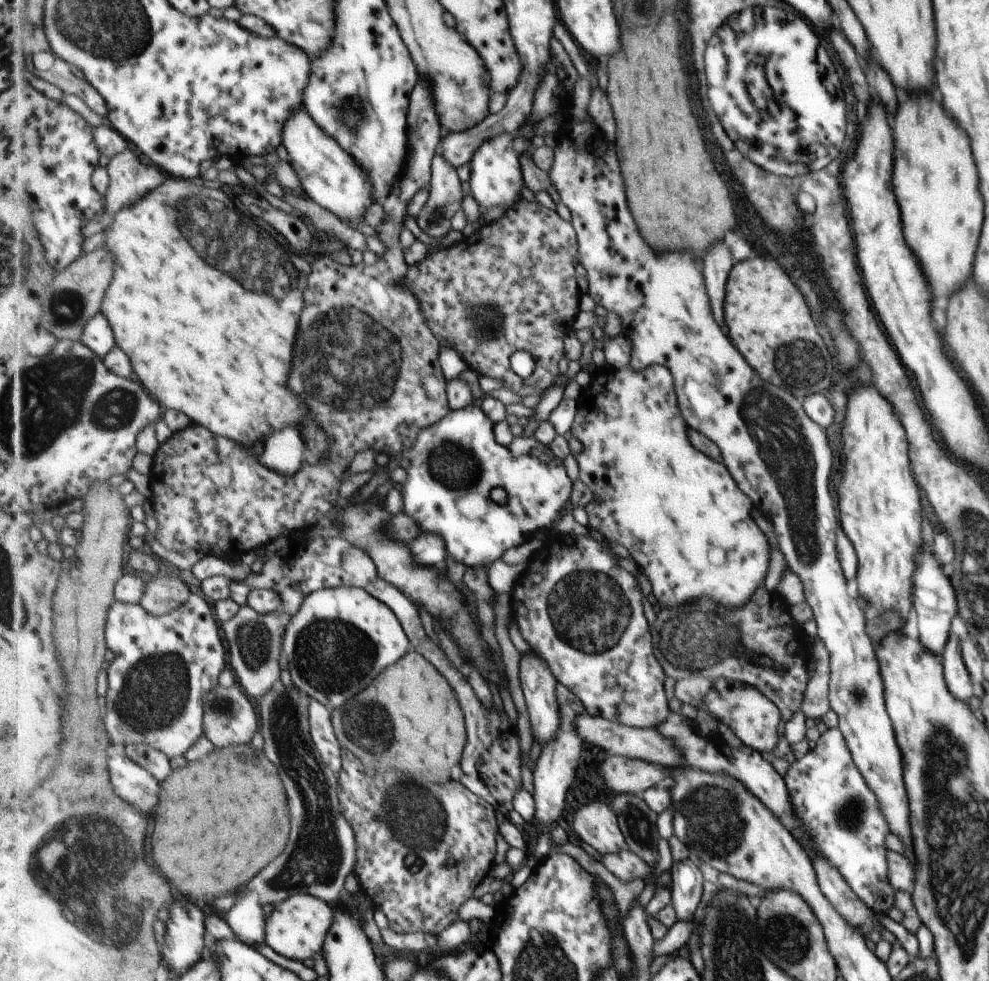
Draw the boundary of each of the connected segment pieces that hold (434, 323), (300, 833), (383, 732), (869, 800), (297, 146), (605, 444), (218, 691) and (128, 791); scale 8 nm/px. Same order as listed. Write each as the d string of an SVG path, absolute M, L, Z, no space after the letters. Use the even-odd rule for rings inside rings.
M521 199L515 206L508 208L505 216L502 216L498 221L481 226L471 236L451 244L448 248L433 250L421 262L411 265L408 268L407 284L408 289L418 298L421 308L424 310L424 315L427 317L428 325L443 347L453 347L467 361L469 368L477 371L479 376L500 380L505 387L519 396L525 397L529 394L542 396L561 375L559 373L559 362L561 362L563 356L566 356L565 339L567 339L567 334L573 330L575 316L581 312L579 304L581 304L582 293L579 291L577 272L575 272L579 263L580 242L578 241L578 232L573 224L566 222L557 212L545 208L537 202L533 204L533 202ZM519 351L530 352L535 359L535 370L527 378L519 376L513 370L511 364L511 357Z
M279 679L273 688L266 692L259 700L260 717L262 720L261 734L264 737L265 752L269 760L275 758L279 772L286 784L286 791L289 793L290 809L293 812L293 830L288 838L288 846L285 852L261 872L261 876L253 878L253 884L241 894L237 904L225 916L228 926L235 932L239 940L257 947L266 942L266 918L265 904L276 904L288 899L293 894L309 893L332 905L342 902L341 895L344 894L345 878L355 872L358 859L358 838L353 825L346 819L342 811L340 799L340 781L338 773L328 767L320 752L315 748L311 736L310 727L310 704L312 698L294 683L285 685Z
M409 651L389 667L387 672L381 672L377 680L373 679L365 692L357 694L348 702L349 704L342 704L332 710L334 729L342 748L349 748L351 752L355 752L367 766L369 760L375 760L373 766L377 768L399 768L405 772L417 772L419 778L431 782L441 782L445 778L451 780L451 772L457 764L461 764L463 750L467 744L465 714L447 678L420 652Z
M827 729L822 732L815 747L789 765L783 780L791 797L794 815L810 838L809 842L816 846L816 853L839 871L853 894L862 900L873 914L876 912L886 914L893 906L894 891L890 882L887 882L885 846L883 846L883 836L887 834L888 824L877 802L877 796L868 787L863 774L852 760L851 750L840 729Z
M305 108L297 111L284 126L284 148L303 183L306 195L333 212L342 221L361 222L365 210L375 202L369 176L355 164L352 156L317 124Z
M606 362L592 372L592 380L588 387L581 388L578 401L578 413L571 430L571 434L582 445L581 450L575 454L579 466L579 478L596 494L593 502L586 508L589 518L588 526L602 538L605 538L612 546L620 544L625 547L631 557L643 566L643 572L653 584L655 596L663 606L675 606L677 600L699 599L701 596L709 596L723 606L739 608L747 604L757 587L763 584L763 578L768 563L768 550L770 548L767 537L759 532L755 522L751 520L751 502L749 497L739 488L723 464L706 457L688 439L688 428L684 417L680 415L677 404L676 384L672 369L665 365L653 365L645 371L634 371L629 365L618 369Z
M239 682L231 688L219 684L210 693L207 710L204 716L205 735L215 742L215 746L229 744L247 744L249 746L255 732L259 730L259 714L251 700L245 696L245 690L239 688Z
M123 751L111 754L108 767L113 788L126 803L143 812L151 812L159 804L161 784L148 769Z

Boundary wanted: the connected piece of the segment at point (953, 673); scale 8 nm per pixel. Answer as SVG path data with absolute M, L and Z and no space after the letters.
M952 634L940 660L943 663L945 684L949 684L949 692L953 692L953 696L966 702L971 696L973 686L960 655L959 639L957 635Z

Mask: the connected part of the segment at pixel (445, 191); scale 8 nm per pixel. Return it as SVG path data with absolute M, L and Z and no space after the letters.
M437 147L432 160L430 197L417 220L420 227L432 237L443 237L451 232L451 218L463 206L463 184L457 167L444 155L444 148Z

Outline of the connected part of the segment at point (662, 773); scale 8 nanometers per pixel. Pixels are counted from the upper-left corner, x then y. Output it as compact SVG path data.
M613 756L603 766L601 772L611 790L622 793L633 793L643 797L651 786L672 777L670 769L644 761L643 759Z

